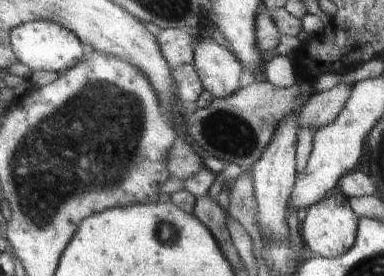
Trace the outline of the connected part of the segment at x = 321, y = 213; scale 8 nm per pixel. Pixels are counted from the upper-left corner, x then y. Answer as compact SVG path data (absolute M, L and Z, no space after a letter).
M344 192L342 195L331 195L331 197L308 209L307 217L302 223L302 235L305 244L317 256L325 258L345 256L356 245L360 233L360 219L360 216L353 209L353 205L351 205L351 198Z

